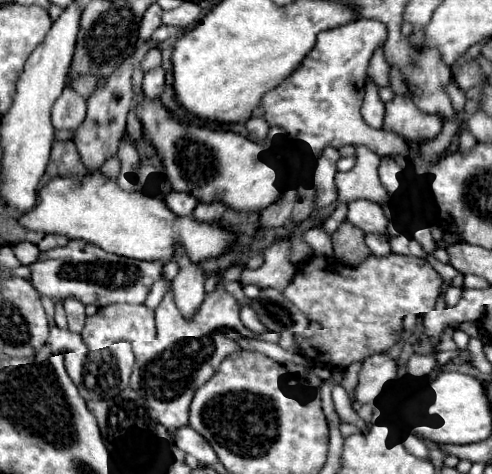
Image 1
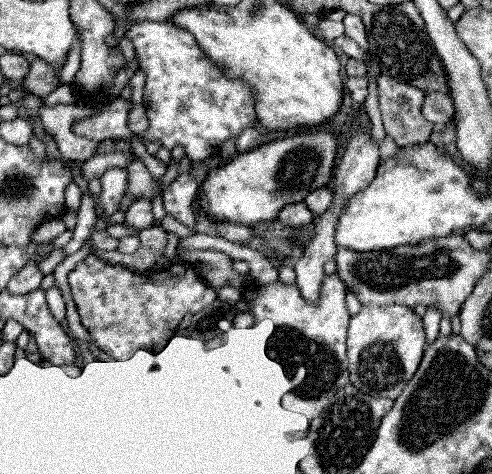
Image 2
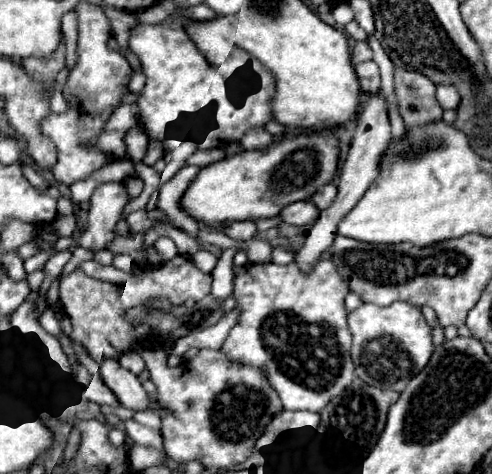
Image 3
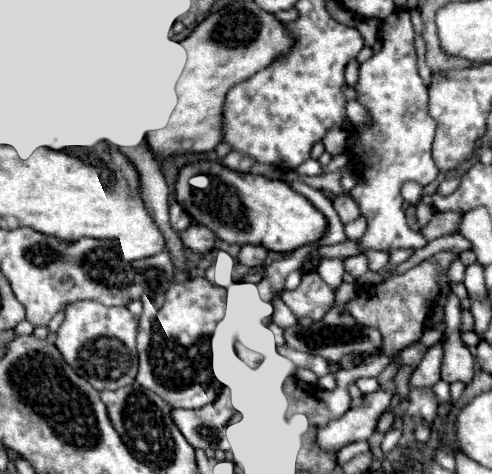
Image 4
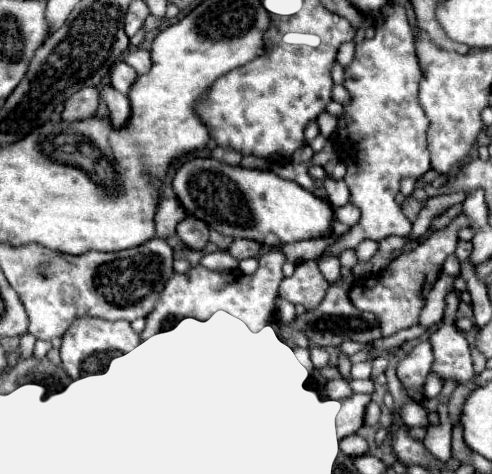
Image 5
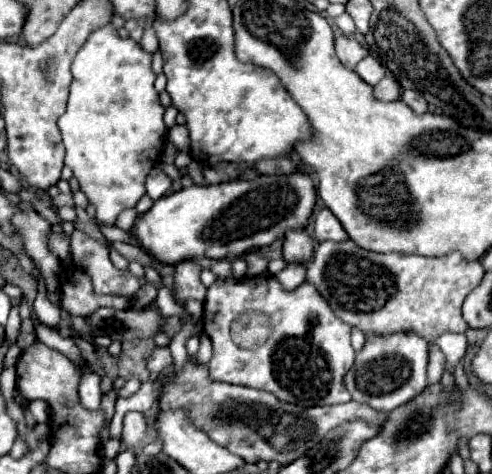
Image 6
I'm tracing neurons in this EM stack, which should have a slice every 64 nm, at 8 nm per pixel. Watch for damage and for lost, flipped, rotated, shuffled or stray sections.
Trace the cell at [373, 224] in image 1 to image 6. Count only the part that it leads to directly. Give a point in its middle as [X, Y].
[157, 184]

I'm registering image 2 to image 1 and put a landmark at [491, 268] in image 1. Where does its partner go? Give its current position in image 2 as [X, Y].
[16, 265]

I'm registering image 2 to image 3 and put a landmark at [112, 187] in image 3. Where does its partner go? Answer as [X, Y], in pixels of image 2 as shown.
[120, 171]

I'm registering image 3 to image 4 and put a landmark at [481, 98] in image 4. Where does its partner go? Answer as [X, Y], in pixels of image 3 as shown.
[8, 95]

